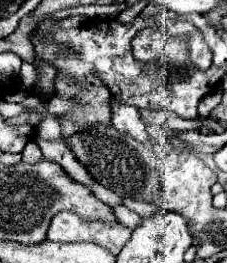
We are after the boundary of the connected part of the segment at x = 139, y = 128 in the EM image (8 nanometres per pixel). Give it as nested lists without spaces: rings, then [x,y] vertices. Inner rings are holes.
[[[109,101],[111,105],[111,123],[115,129],[123,131],[123,133],[129,133],[131,137],[147,143],[149,135],[145,131],[145,123],[141,121],[141,113],[137,107],[133,105],[127,105],[123,101]]]

